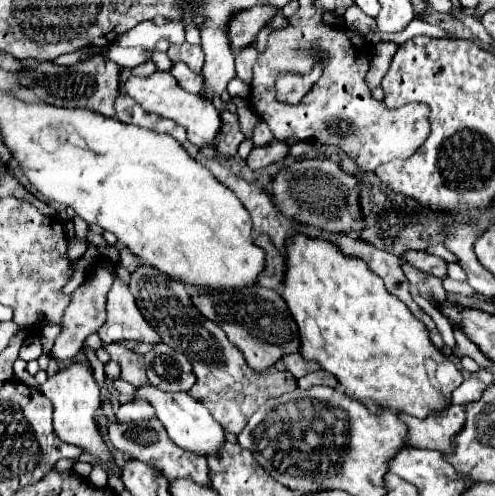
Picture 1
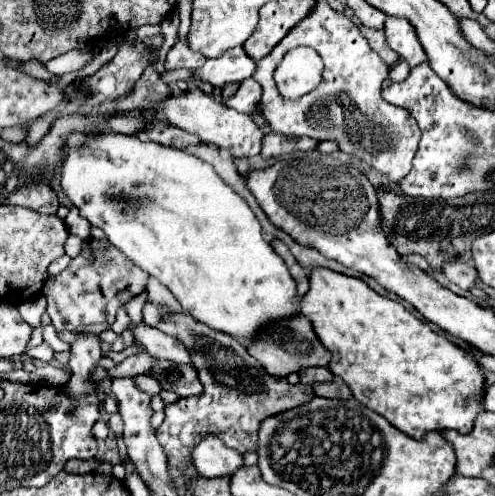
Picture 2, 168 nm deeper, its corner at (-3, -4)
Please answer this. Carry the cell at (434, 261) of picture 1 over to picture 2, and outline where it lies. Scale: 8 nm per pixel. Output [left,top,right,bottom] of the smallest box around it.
[440,261,476,291]

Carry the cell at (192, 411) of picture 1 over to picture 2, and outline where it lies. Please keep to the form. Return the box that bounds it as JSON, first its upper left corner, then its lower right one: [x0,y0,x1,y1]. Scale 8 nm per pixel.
[192,435,242,477]

